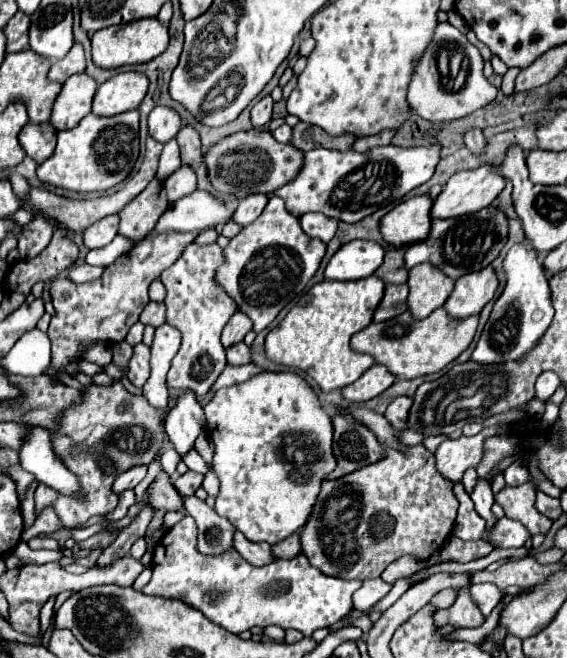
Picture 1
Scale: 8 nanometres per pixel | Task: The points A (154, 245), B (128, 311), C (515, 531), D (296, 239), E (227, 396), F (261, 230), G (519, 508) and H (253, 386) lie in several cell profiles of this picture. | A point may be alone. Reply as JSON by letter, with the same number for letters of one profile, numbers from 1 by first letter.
{"A":1,"B":1,"C":2,"D":3,"E":4,"F":3,"G":5,"H":4}

